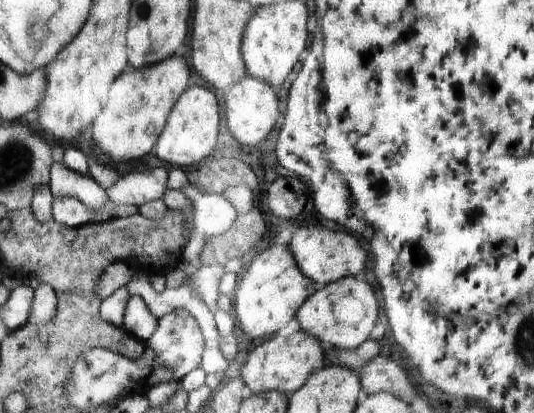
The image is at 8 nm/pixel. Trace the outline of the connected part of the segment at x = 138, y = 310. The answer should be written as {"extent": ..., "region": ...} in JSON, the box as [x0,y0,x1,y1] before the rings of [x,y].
{"extent":[122,295,157,343],"region":[[[134,295],[129,298],[122,325],[123,330],[146,343],[156,330],[157,322],[141,296]]]}

